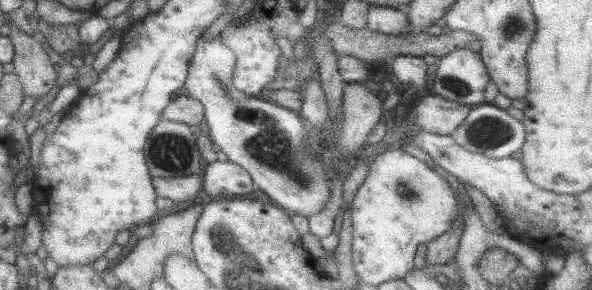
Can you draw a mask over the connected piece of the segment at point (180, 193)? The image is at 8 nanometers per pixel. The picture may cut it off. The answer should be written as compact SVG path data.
M202 174L176 178L152 177L157 196L180 202L194 200L203 190Z

